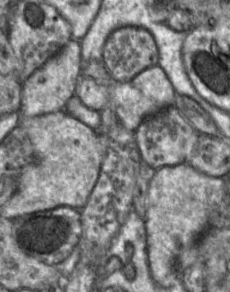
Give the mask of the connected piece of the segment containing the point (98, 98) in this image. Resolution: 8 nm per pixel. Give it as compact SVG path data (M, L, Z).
M159 65L145 69L127 82L111 80L109 87L98 84L93 78L82 73L75 94L86 107L93 110L101 111L106 106L113 106L120 123L129 131L135 131L148 116L174 105L175 100L175 89Z

